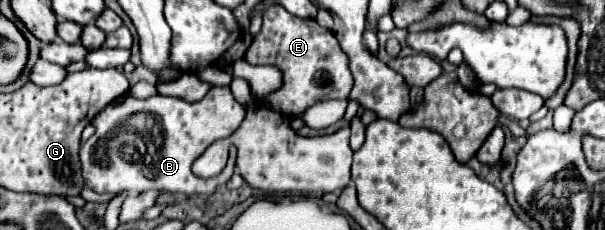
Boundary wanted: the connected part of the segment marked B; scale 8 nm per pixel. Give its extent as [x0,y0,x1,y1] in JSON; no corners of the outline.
[81,86,245,196]

